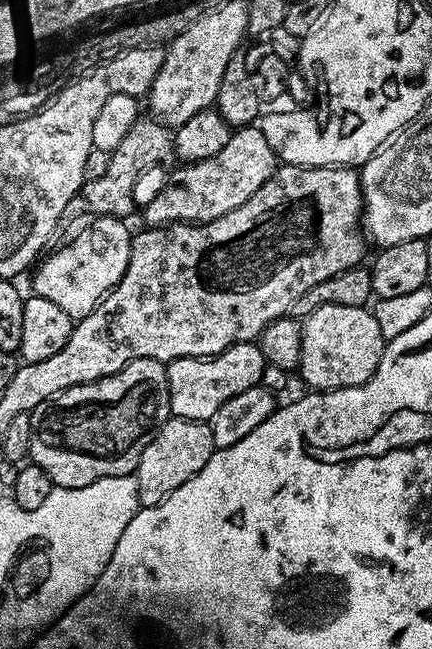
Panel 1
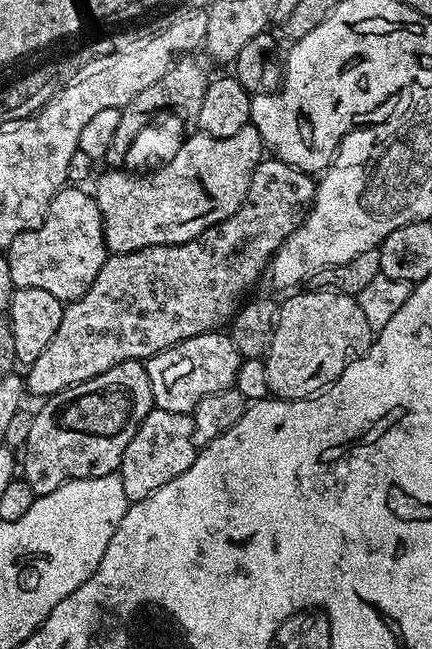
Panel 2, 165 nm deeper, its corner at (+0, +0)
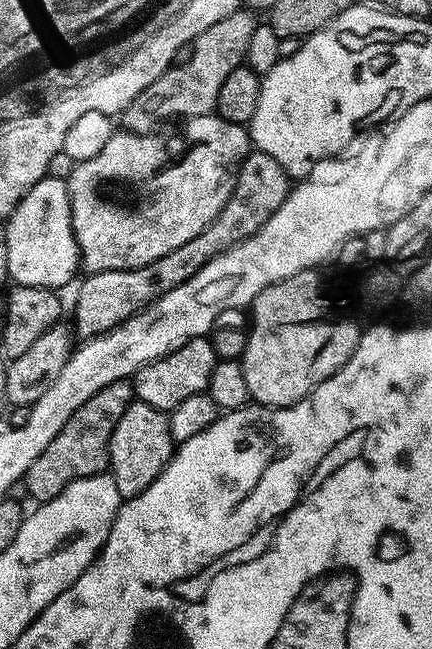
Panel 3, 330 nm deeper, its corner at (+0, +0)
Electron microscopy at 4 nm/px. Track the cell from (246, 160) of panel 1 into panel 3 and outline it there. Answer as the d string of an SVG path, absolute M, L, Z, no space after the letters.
M215 114L194 116L185 124L188 125L184 128L184 149L181 150L180 157L178 157L177 160L171 160L171 158L168 157L168 148L159 140L159 135L149 134L147 136L139 136L133 132L116 130L113 131L110 142L106 142L106 146L102 146L102 150L99 154L94 154L94 158L86 158L85 160L79 161L76 165L76 169L68 175L67 181L68 193L70 194L72 229L74 230L74 238L78 242L80 263L85 273L130 270L131 268L141 268L147 264L152 264L158 258L170 254L170 250L178 250L178 246L190 242L190 238L194 238L198 234L202 234L202 230L206 230L206 226L210 226L210 222L222 210L222 206L226 206L226 202L230 198L230 194L236 185L236 176L240 172L242 162L248 157L250 151L249 129L243 124L226 122Z

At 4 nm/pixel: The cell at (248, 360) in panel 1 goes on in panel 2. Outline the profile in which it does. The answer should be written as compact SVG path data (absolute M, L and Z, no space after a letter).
M224 330L186 338L154 354L146 361L153 405L162 410L192 413L206 394L218 394L218 390L235 385L241 359L238 346L234 346L231 335Z

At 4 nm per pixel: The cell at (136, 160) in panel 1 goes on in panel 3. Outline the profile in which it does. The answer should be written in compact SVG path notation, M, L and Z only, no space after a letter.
M241 10L210 26L210 30L206 30L206 34L202 34L190 46L187 53L188 61L186 56L183 62L177 63L169 68L166 74L162 74L162 78L158 78L154 86L146 86L146 90L138 94L134 102L130 102L130 106L122 114L123 131L133 132L139 136L155 133L156 123L159 120L170 119L176 108L180 108L184 118L215 113L218 90L222 90L228 75L244 64L246 45L250 42L250 34L254 34L258 23L257 17L251 15L255 16L251 11Z

